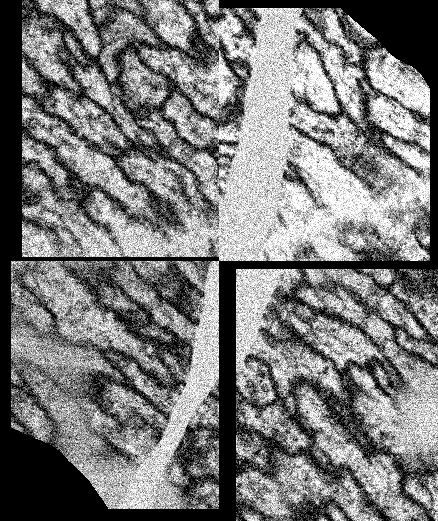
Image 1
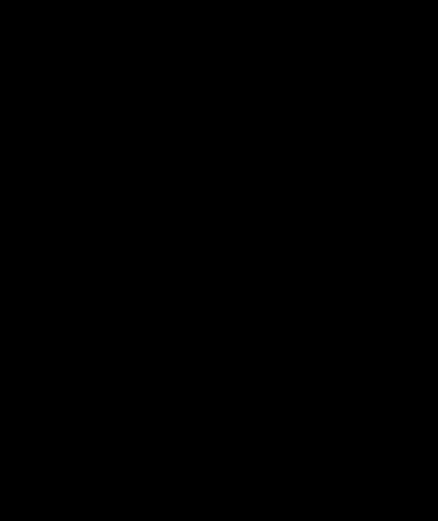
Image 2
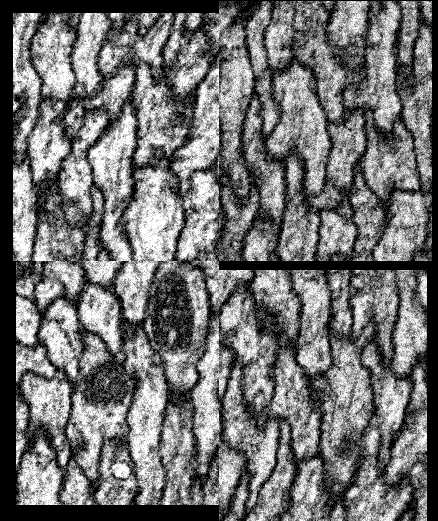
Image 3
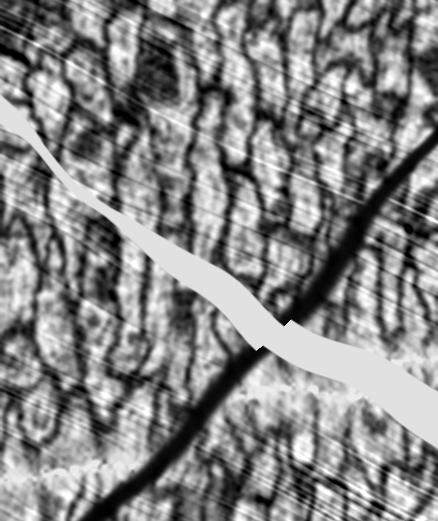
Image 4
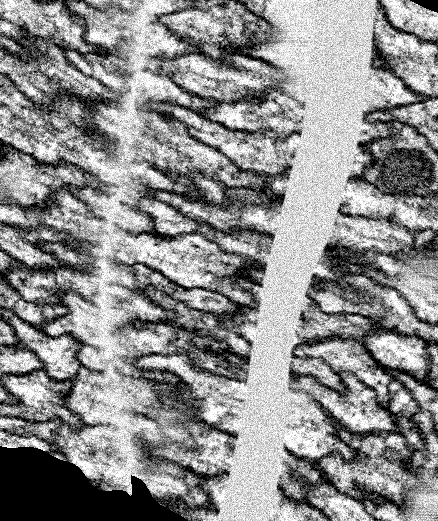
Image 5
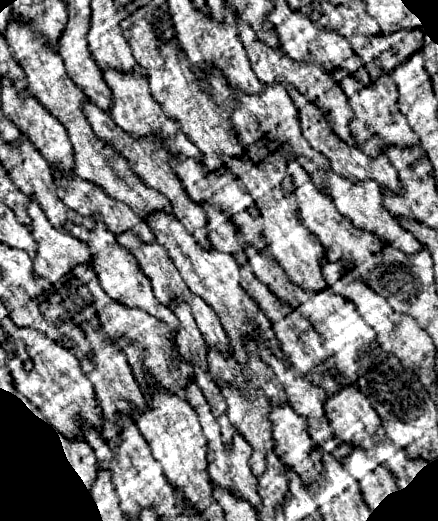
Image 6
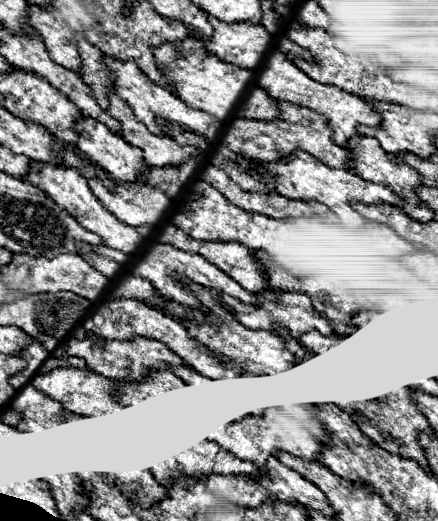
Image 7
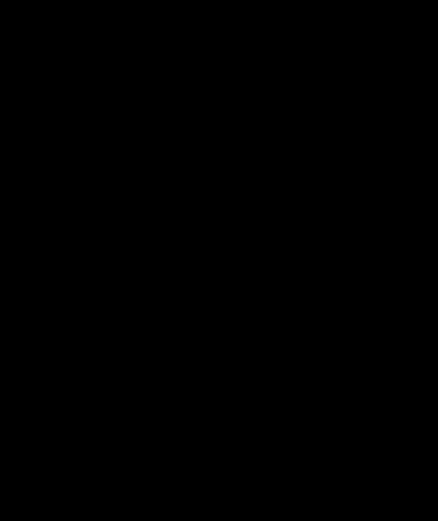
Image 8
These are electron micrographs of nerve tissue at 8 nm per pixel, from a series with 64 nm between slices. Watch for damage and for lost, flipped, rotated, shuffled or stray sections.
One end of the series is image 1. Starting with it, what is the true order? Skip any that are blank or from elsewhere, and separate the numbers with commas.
1, 4, 3, 7, 5, 6

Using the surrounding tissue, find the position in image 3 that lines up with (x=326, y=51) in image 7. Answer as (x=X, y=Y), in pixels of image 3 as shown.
(x=423, y=44)

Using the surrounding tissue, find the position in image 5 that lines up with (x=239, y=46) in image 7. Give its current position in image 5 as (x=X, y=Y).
(x=210, y=447)

